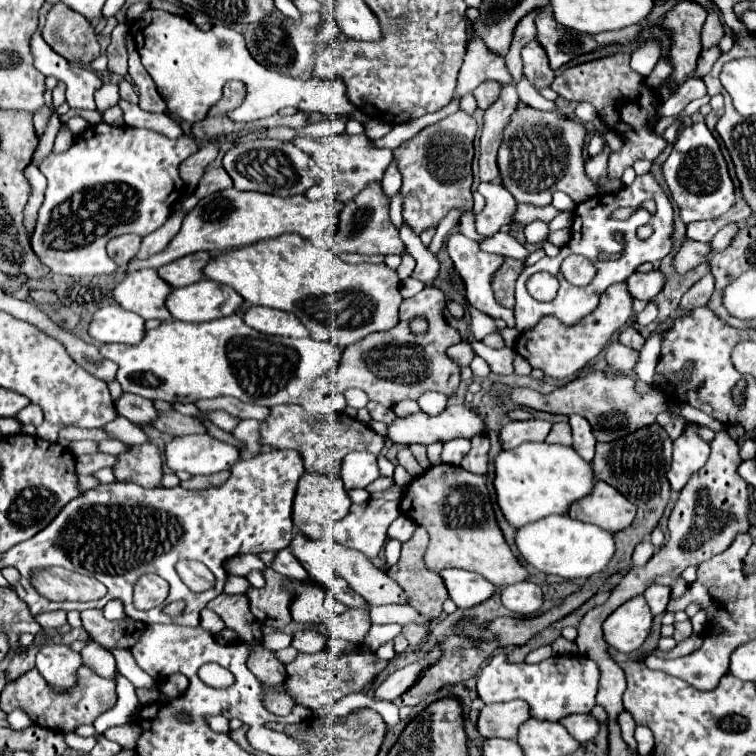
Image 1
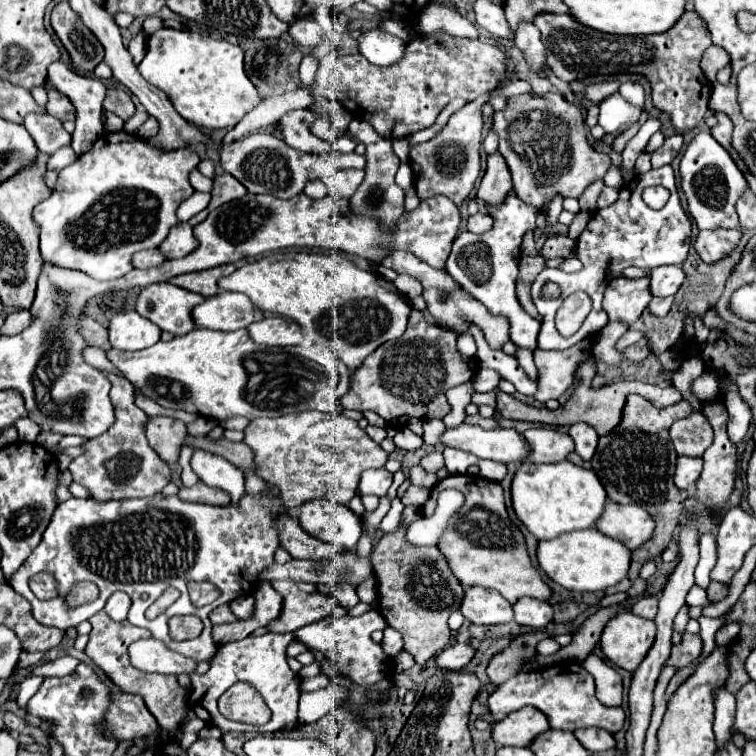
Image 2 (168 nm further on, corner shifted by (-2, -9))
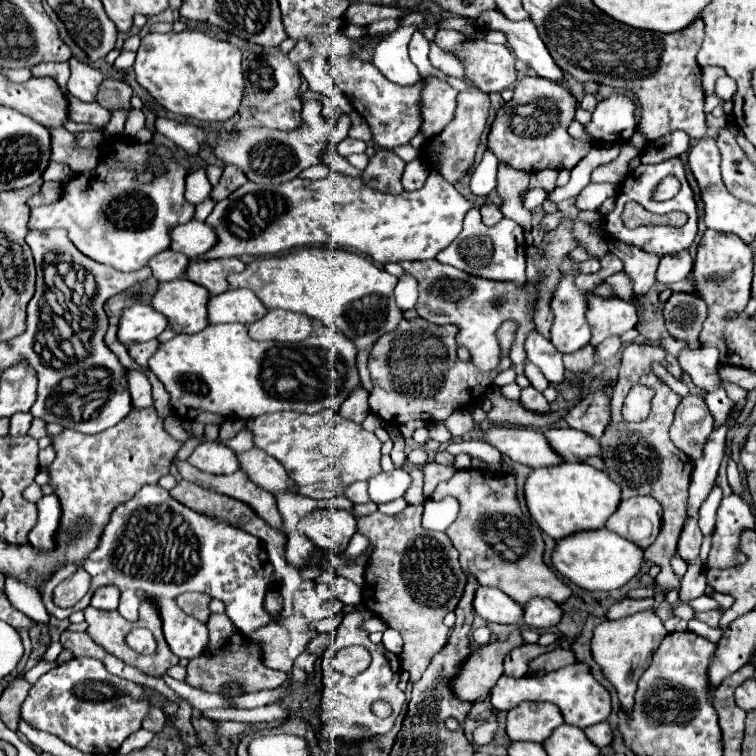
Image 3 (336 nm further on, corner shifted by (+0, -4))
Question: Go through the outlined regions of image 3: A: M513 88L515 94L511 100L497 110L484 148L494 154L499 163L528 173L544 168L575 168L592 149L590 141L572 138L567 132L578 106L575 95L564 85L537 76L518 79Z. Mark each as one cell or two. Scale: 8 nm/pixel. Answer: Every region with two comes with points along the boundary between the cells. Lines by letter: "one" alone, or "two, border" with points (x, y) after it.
A: one

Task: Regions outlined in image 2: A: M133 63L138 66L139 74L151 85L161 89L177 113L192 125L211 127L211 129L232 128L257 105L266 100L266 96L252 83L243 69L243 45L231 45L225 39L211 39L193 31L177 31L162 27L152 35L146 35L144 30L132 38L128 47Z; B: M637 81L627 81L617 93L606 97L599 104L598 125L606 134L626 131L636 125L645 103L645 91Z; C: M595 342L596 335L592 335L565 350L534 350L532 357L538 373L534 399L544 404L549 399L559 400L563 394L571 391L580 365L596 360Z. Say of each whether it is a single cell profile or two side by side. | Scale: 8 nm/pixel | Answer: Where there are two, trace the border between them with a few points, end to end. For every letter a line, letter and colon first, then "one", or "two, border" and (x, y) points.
A: two, border (148, 37), (146, 39), (146, 50), (138, 65)
B: two, border (618, 91), (629, 103), (642, 109)
C: one

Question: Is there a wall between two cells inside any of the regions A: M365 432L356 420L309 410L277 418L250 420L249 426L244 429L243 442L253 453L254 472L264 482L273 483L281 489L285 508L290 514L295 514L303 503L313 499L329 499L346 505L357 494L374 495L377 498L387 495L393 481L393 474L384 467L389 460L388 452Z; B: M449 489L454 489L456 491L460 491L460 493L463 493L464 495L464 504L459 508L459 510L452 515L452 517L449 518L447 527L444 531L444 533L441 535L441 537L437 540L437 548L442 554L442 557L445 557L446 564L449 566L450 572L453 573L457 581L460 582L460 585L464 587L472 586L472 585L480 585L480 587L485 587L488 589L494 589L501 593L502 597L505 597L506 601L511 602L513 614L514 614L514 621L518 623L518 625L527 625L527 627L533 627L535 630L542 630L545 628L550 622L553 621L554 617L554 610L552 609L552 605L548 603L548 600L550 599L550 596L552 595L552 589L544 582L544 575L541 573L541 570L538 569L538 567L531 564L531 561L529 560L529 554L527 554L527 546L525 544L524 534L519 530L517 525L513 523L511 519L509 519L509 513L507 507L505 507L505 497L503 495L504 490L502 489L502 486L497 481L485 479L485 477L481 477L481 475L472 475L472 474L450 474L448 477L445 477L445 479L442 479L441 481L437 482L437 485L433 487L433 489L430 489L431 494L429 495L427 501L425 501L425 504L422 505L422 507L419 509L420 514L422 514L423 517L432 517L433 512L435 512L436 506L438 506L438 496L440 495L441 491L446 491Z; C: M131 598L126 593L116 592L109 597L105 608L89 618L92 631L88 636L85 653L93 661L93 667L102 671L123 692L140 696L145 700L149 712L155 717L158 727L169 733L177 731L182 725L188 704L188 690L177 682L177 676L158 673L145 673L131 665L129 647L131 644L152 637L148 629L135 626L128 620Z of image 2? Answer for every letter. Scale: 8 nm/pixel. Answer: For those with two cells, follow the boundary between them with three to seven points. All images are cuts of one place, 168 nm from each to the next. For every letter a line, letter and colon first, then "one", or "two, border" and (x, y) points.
A: two, border (383, 467), (365, 468), (360, 473), (357, 481), (358, 493)
B: two, border (547, 600), (524, 595), (512, 604)
C: two, border (104, 609), (104, 612), (115, 621), (127, 620)

